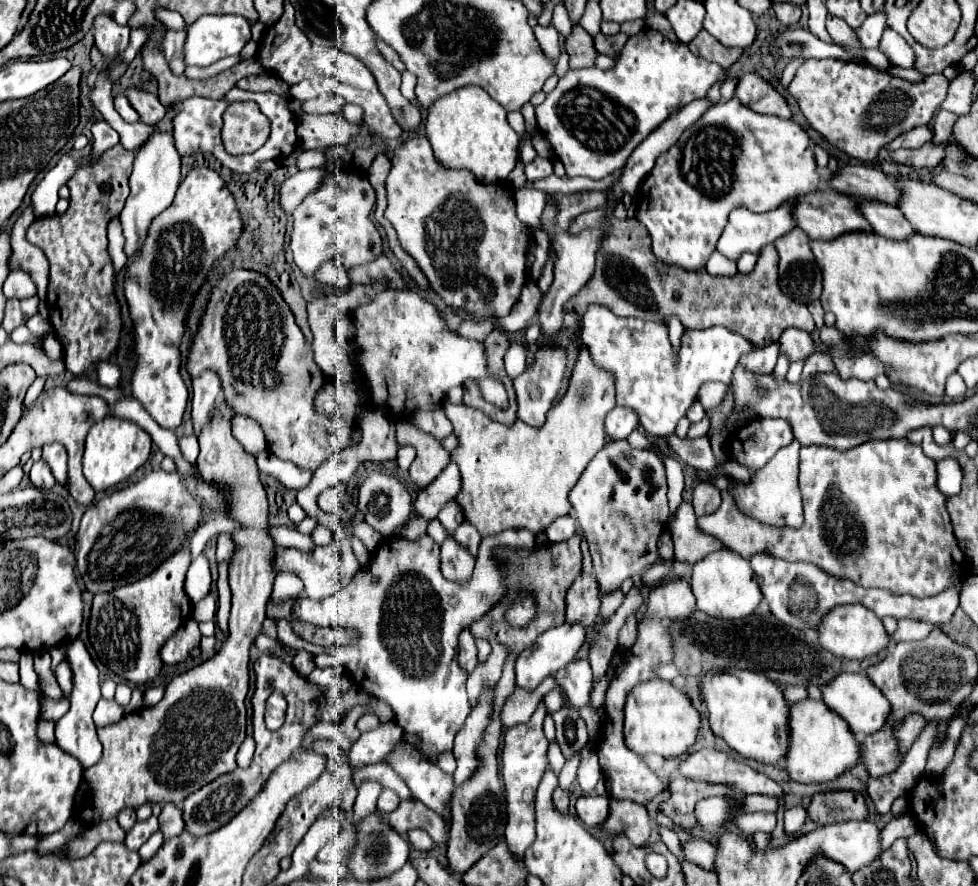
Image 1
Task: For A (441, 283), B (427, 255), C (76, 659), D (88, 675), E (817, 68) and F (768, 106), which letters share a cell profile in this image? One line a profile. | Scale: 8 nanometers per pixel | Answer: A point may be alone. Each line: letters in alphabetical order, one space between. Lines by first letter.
A B
C D
E
F

